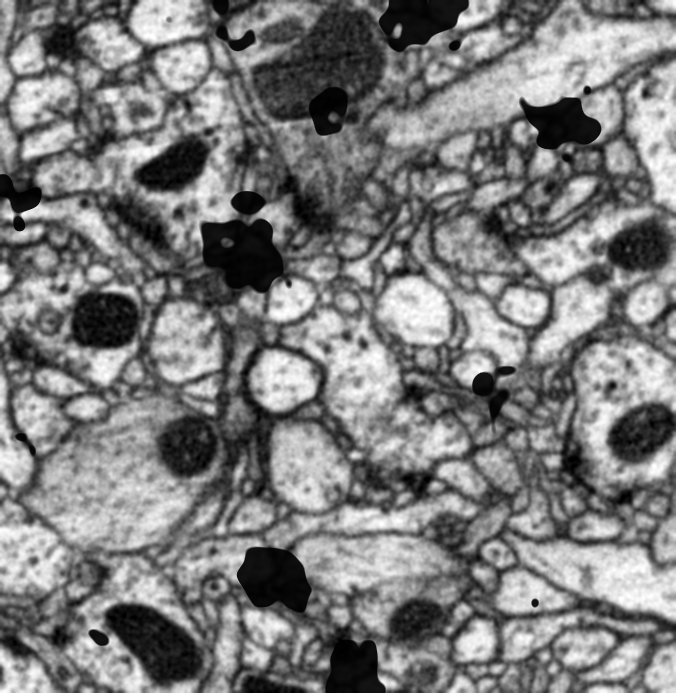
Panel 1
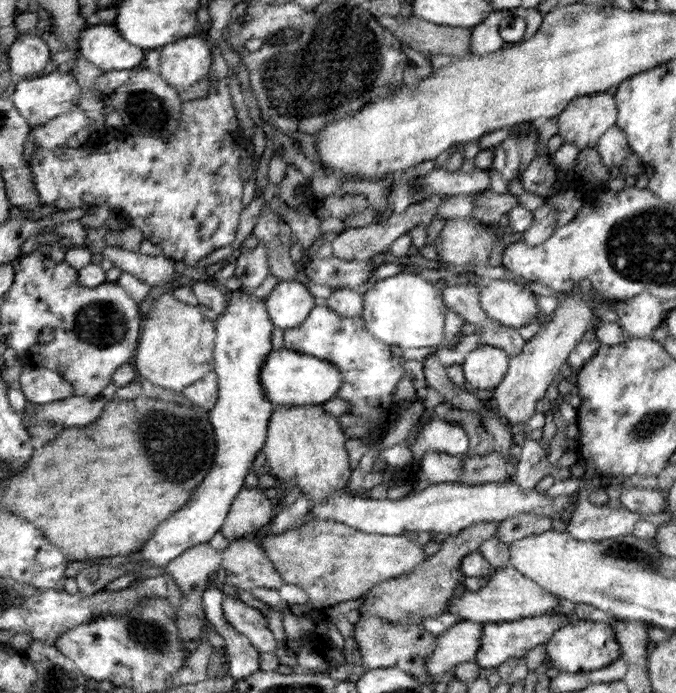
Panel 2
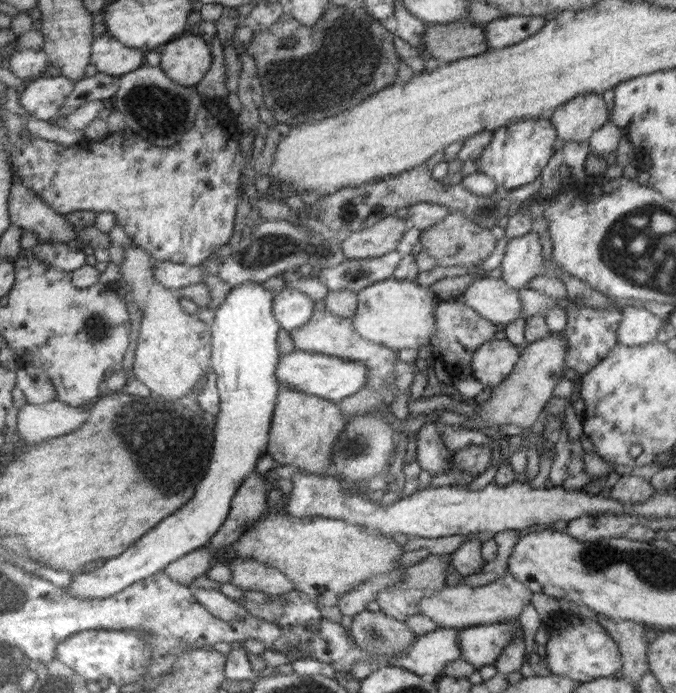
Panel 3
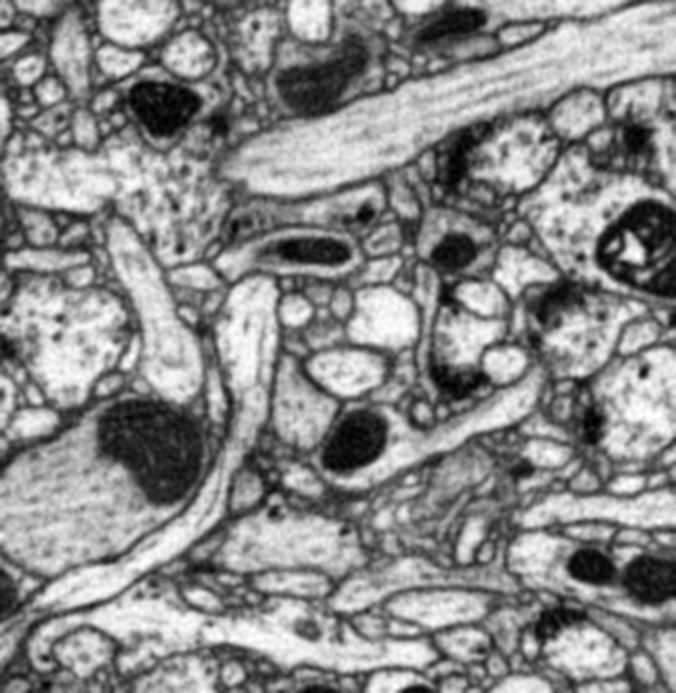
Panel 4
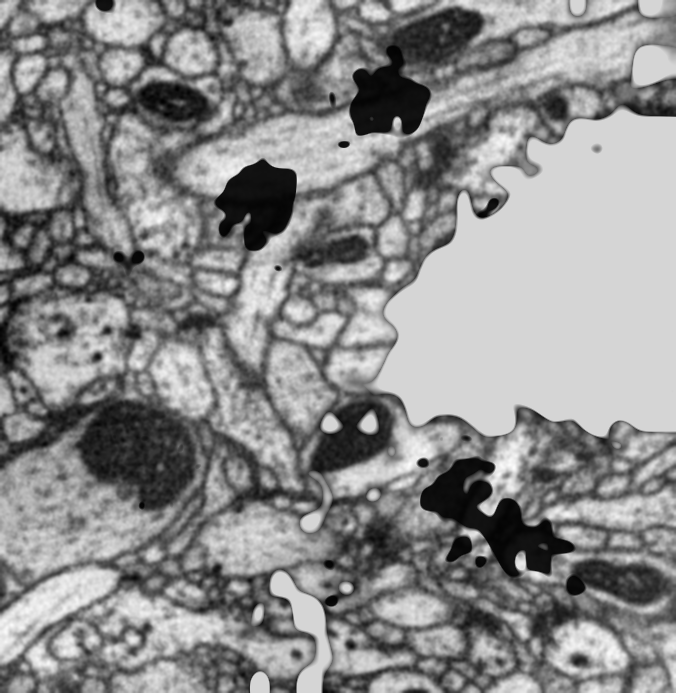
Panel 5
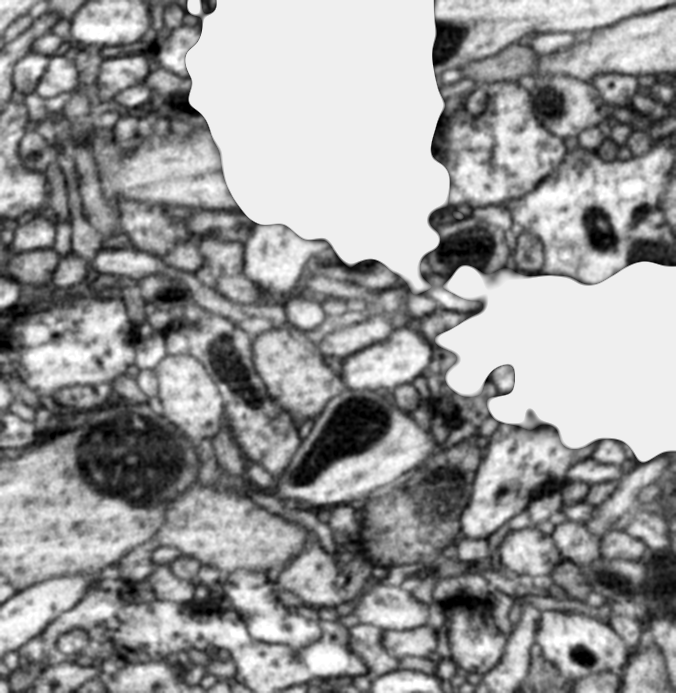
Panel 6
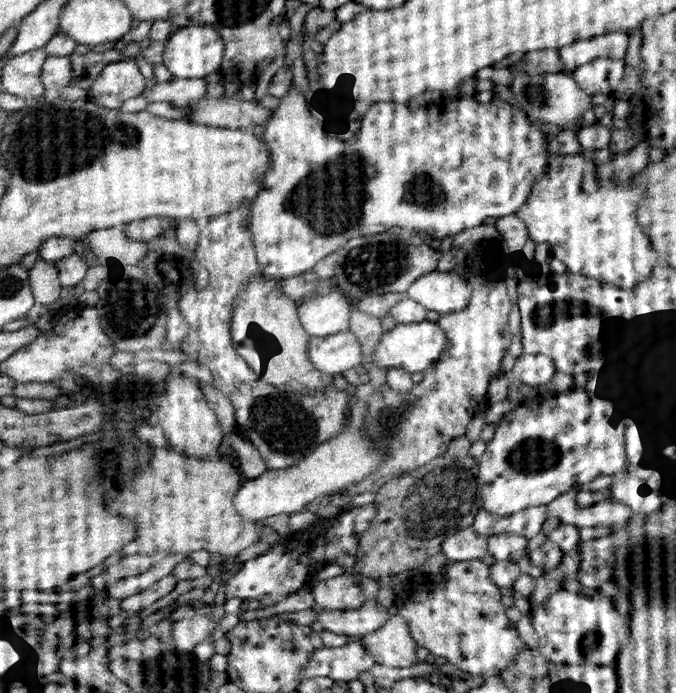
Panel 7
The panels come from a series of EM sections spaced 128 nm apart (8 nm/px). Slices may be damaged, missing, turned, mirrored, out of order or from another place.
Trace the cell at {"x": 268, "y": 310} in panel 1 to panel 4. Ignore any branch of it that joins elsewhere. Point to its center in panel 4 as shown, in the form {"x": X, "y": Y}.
{"x": 296, "y": 310}

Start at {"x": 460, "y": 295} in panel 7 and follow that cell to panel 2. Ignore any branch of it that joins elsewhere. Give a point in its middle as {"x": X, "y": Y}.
{"x": 510, "y": 303}

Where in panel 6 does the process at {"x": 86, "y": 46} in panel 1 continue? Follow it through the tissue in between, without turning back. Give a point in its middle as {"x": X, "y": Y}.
{"x": 116, "y": 75}

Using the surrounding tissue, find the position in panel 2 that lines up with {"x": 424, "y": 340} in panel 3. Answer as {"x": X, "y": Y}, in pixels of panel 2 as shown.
{"x": 424, "y": 340}

